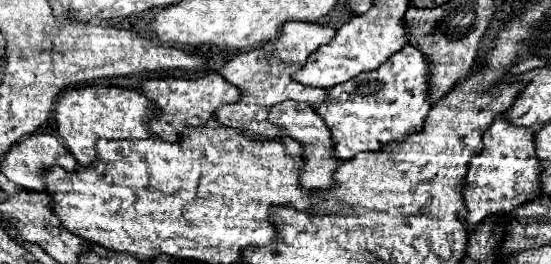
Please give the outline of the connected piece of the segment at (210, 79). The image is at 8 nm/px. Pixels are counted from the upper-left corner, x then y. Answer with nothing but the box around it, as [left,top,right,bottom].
[136,73,240,141]

